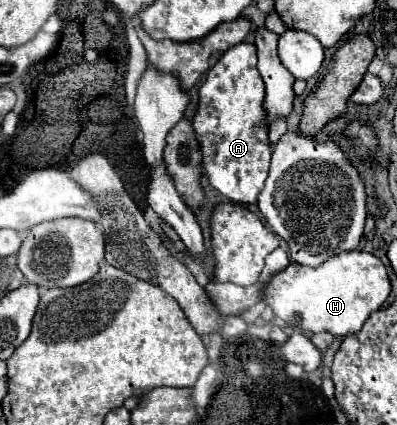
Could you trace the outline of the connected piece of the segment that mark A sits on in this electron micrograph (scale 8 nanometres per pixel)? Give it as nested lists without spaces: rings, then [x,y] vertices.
[[[240,42],[230,46],[200,88],[194,132],[204,154],[204,172],[210,184],[240,204],[256,204],[270,166],[270,142],[262,132],[262,78],[256,68],[256,46]]]

